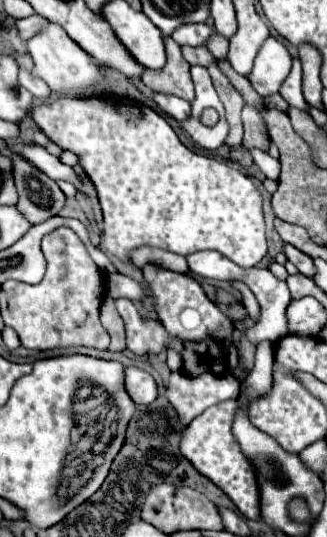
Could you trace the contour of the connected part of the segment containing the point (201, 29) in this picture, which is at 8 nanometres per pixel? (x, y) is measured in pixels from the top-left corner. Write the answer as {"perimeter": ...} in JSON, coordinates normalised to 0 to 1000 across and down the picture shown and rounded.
{"perimeter":[[[593,45],[593,48],[550,48],[532,63],[526,74],[538,82],[569,82],[569,86],[624,86],[642,71],[648,56],[636,45]]]}

